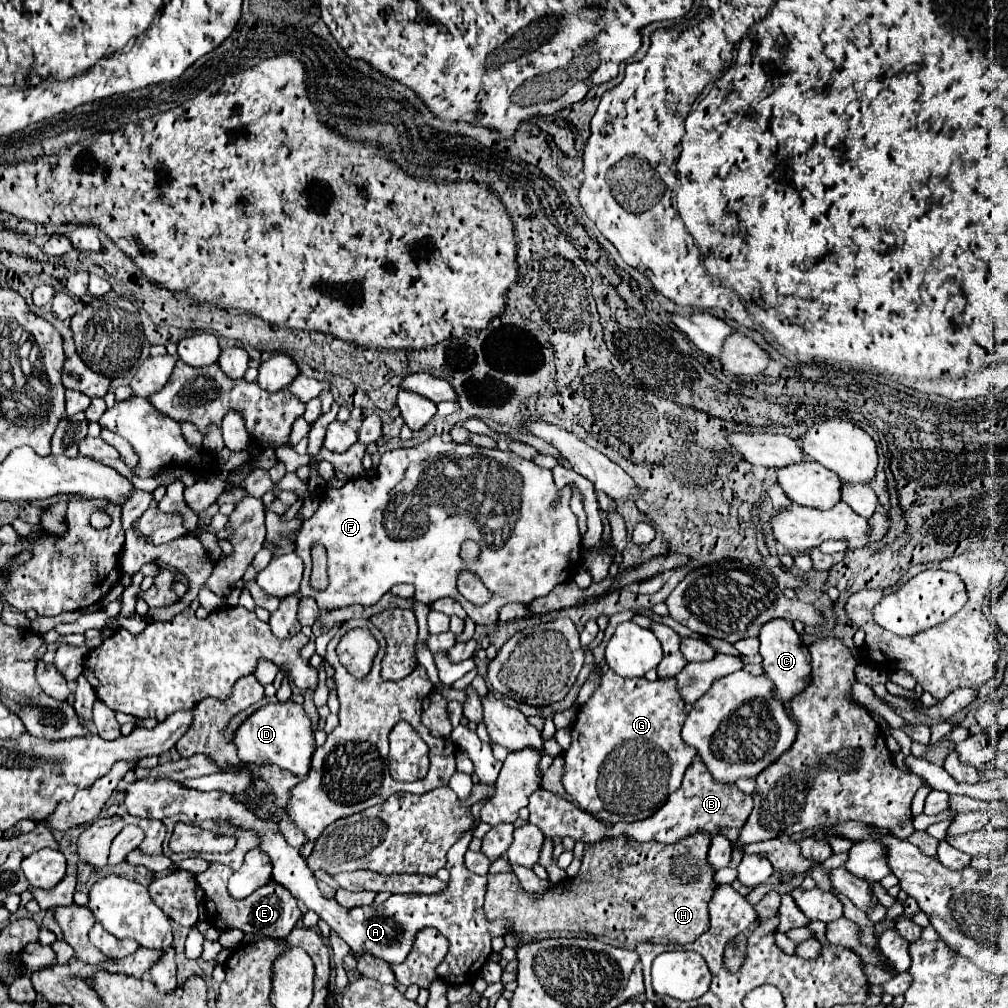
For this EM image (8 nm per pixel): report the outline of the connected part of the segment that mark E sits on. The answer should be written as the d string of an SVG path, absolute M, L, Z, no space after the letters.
M210 863L210 867L204 873L200 873L200 885L204 889L204 907L206 907L206 917L208 917L210 925L214 925L220 931L240 929L246 935L260 935L260 937L284 941L302 915L298 909L298 901L290 895L290 891L286 887L282 887L274 881L270 881L266 887L260 887L258 891L254 891L252 895L248 895L244 899L232 899L226 891L230 871L232 869L228 865Z

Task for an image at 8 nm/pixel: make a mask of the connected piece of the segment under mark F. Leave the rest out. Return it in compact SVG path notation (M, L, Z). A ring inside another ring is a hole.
M434 435L416 447L388 451L380 459L380 473L376 477L358 477L350 479L342 489L326 489L318 511L304 523L302 533L296 541L296 555L304 561L300 595L312 597L320 609L338 609L354 603L374 605L394 585L410 583L416 587L416 601L430 605L440 597L452 597L462 603L474 623L496 623L498 609L502 605L530 603L538 597L544 597L558 583L572 579L572 575L578 571L578 565L582 563L582 543L576 515L568 507L570 495L572 489L568 485L564 489L556 489L550 469L542 469L528 459L500 449L482 449L470 443L460 445ZM466 539L476 541L481 548L478 559L470 563L460 557L460 545ZM314 541L322 543L328 553L330 585L326 591L314 591L308 585L312 569L310 545ZM462 569L470 569L482 577L484 585L492 593L492 599L488 603L474 605L458 593L456 577Z

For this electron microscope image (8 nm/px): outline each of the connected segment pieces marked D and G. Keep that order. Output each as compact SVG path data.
M284 701L284 703L268 703L266 707L258 709L252 717L248 717L232 739L238 747L238 757L248 763L274 763L282 769L304 779L310 771L310 761L314 753L314 733L308 715L304 713L302 705Z
M606 667L598 689L578 709L578 717L572 723L572 745L564 753L566 765L562 785L578 801L580 809L592 813L604 823L646 819L666 803L670 793L680 787L684 771L696 755L694 747L686 745L680 737L684 719L684 699L678 695L674 679L624 679Z

